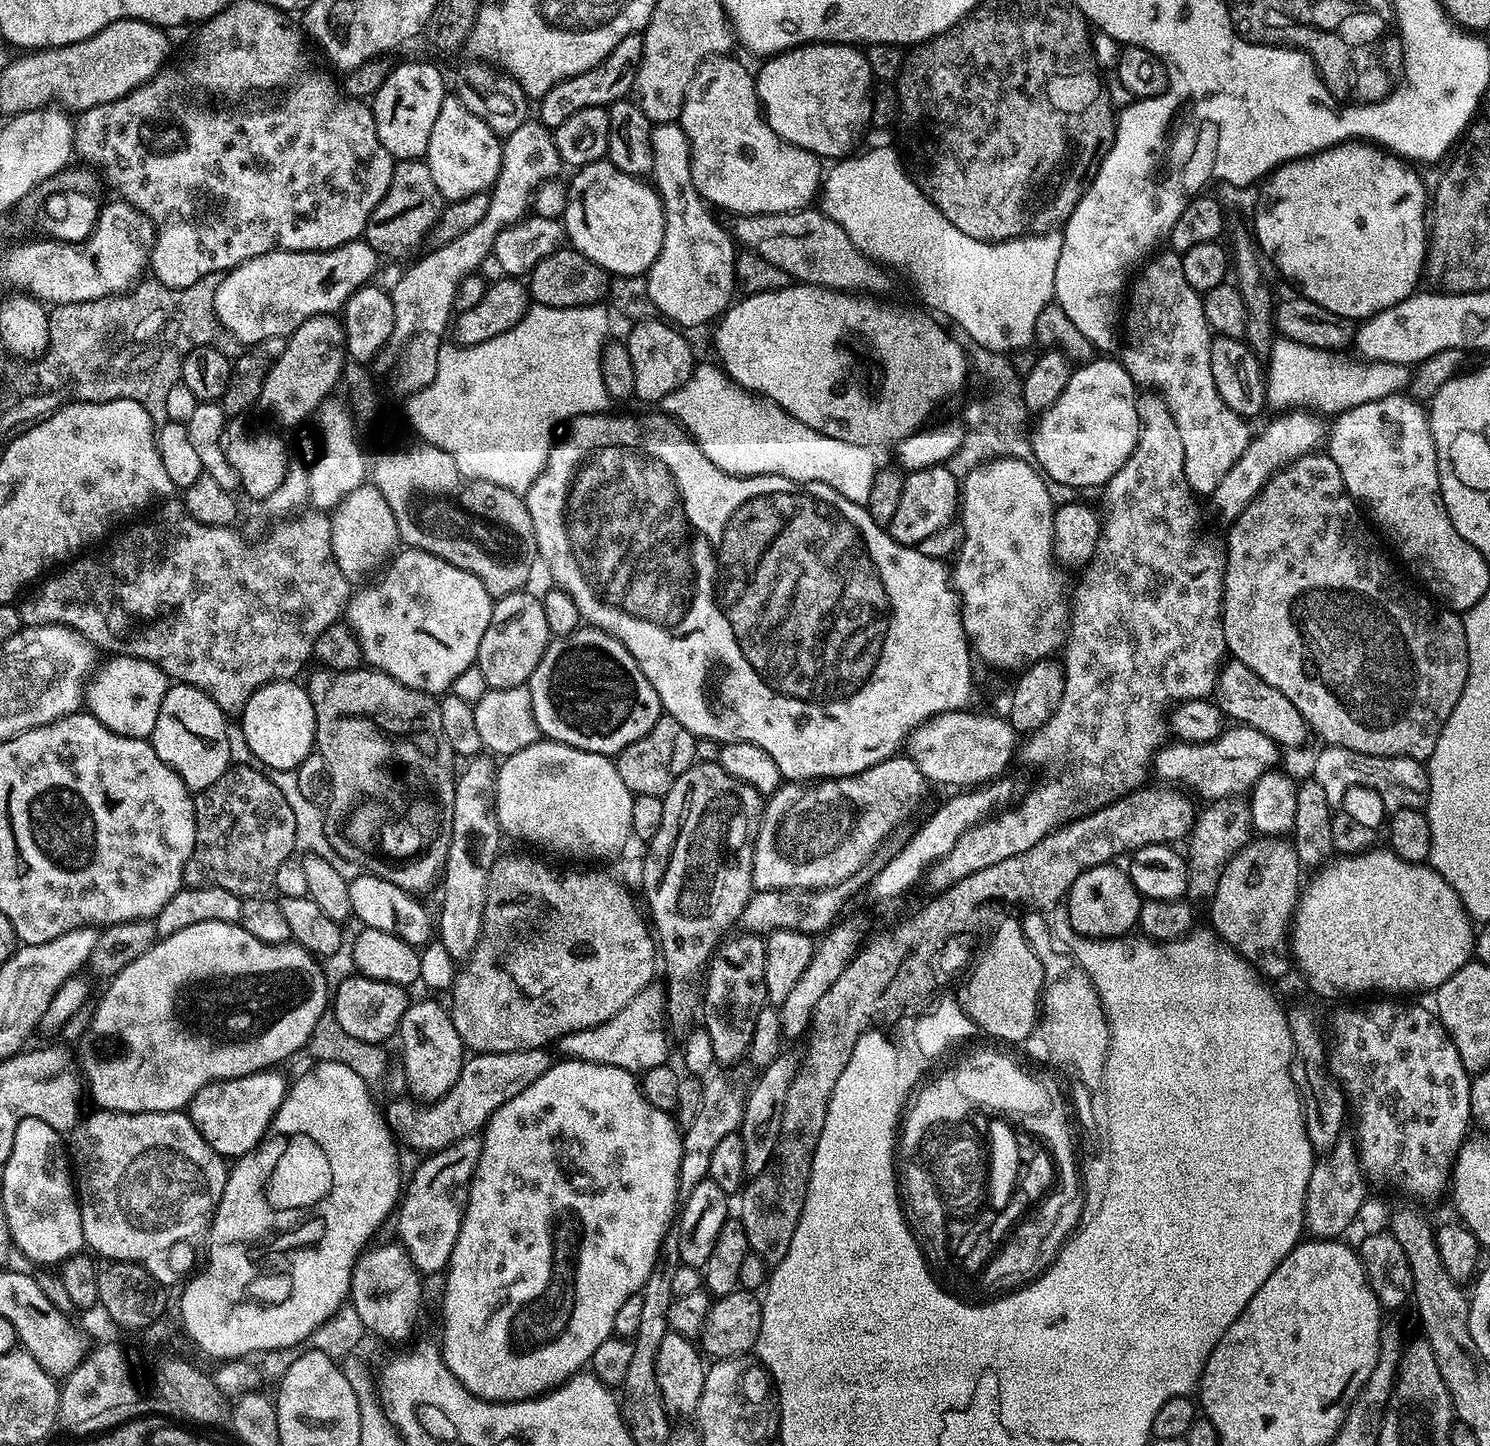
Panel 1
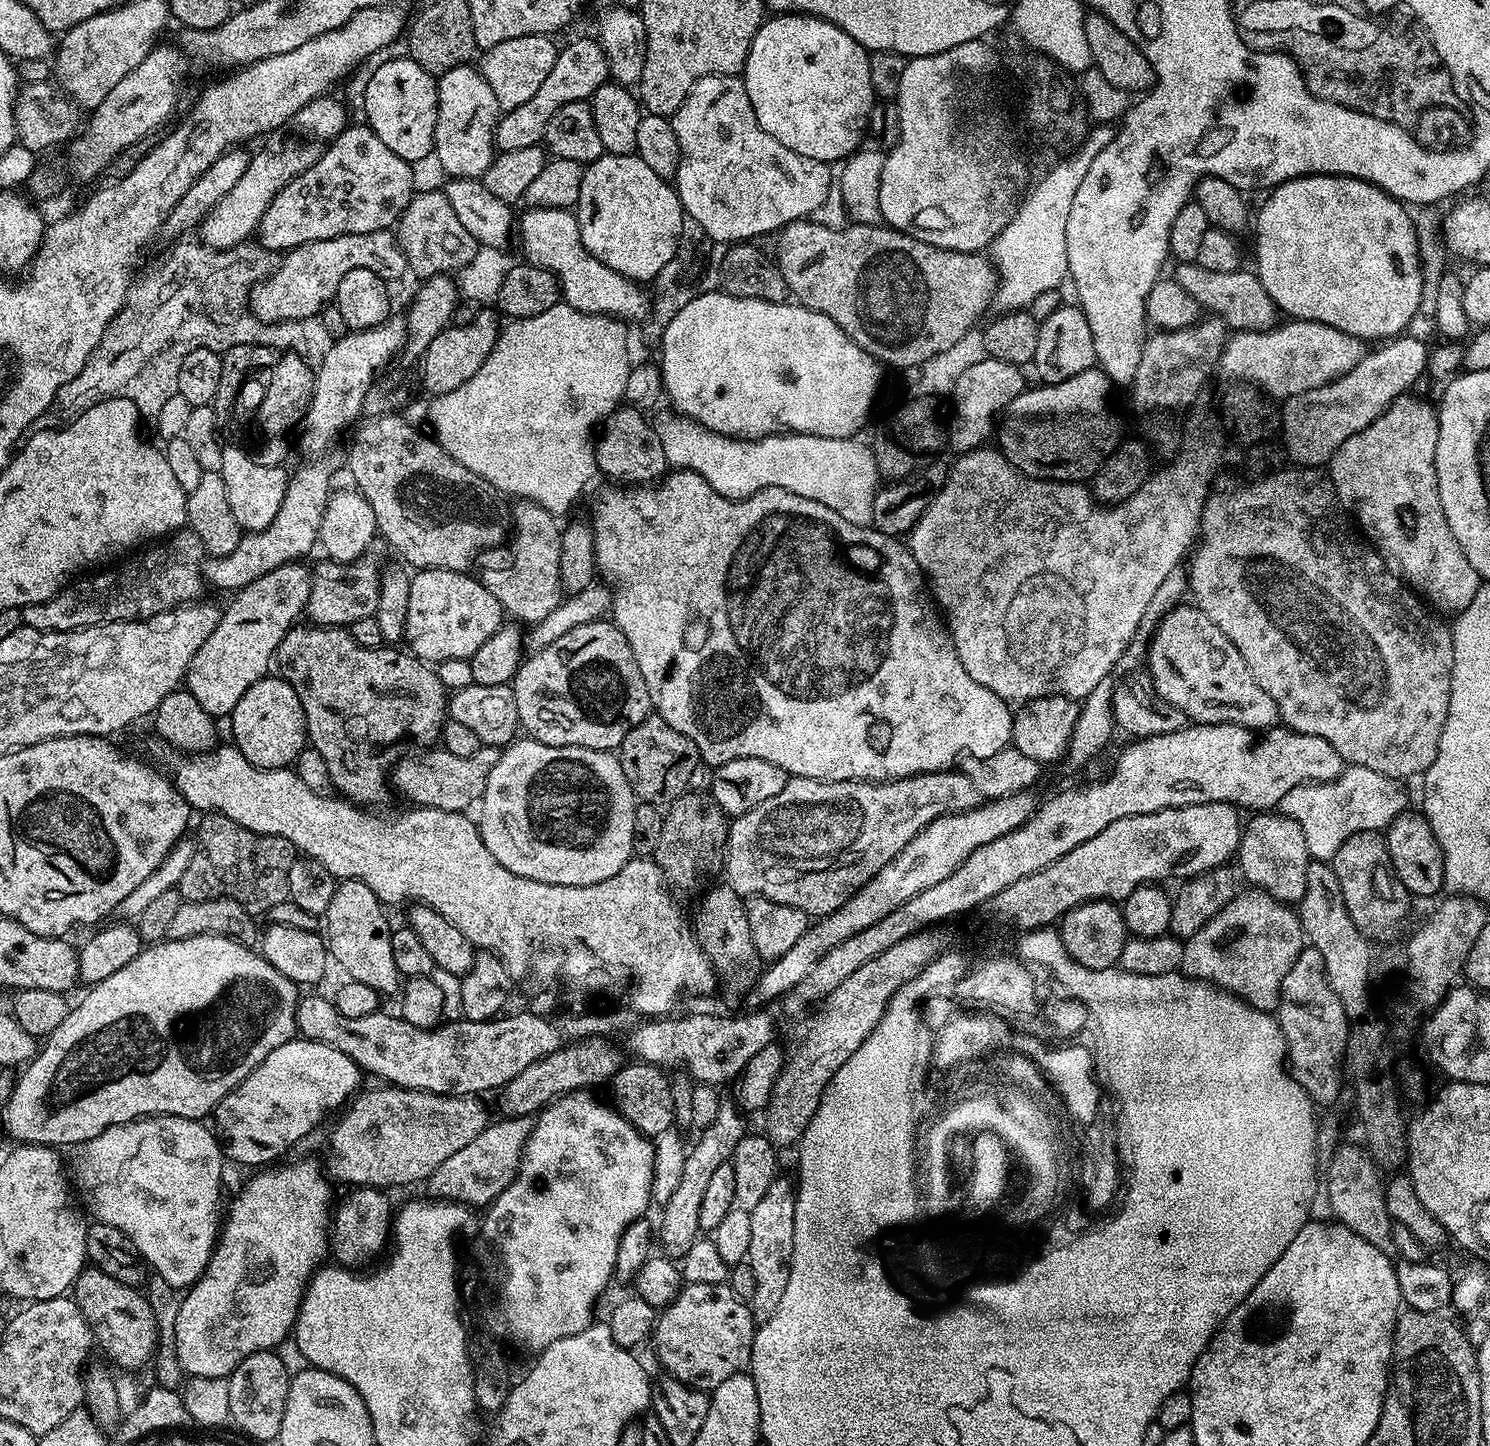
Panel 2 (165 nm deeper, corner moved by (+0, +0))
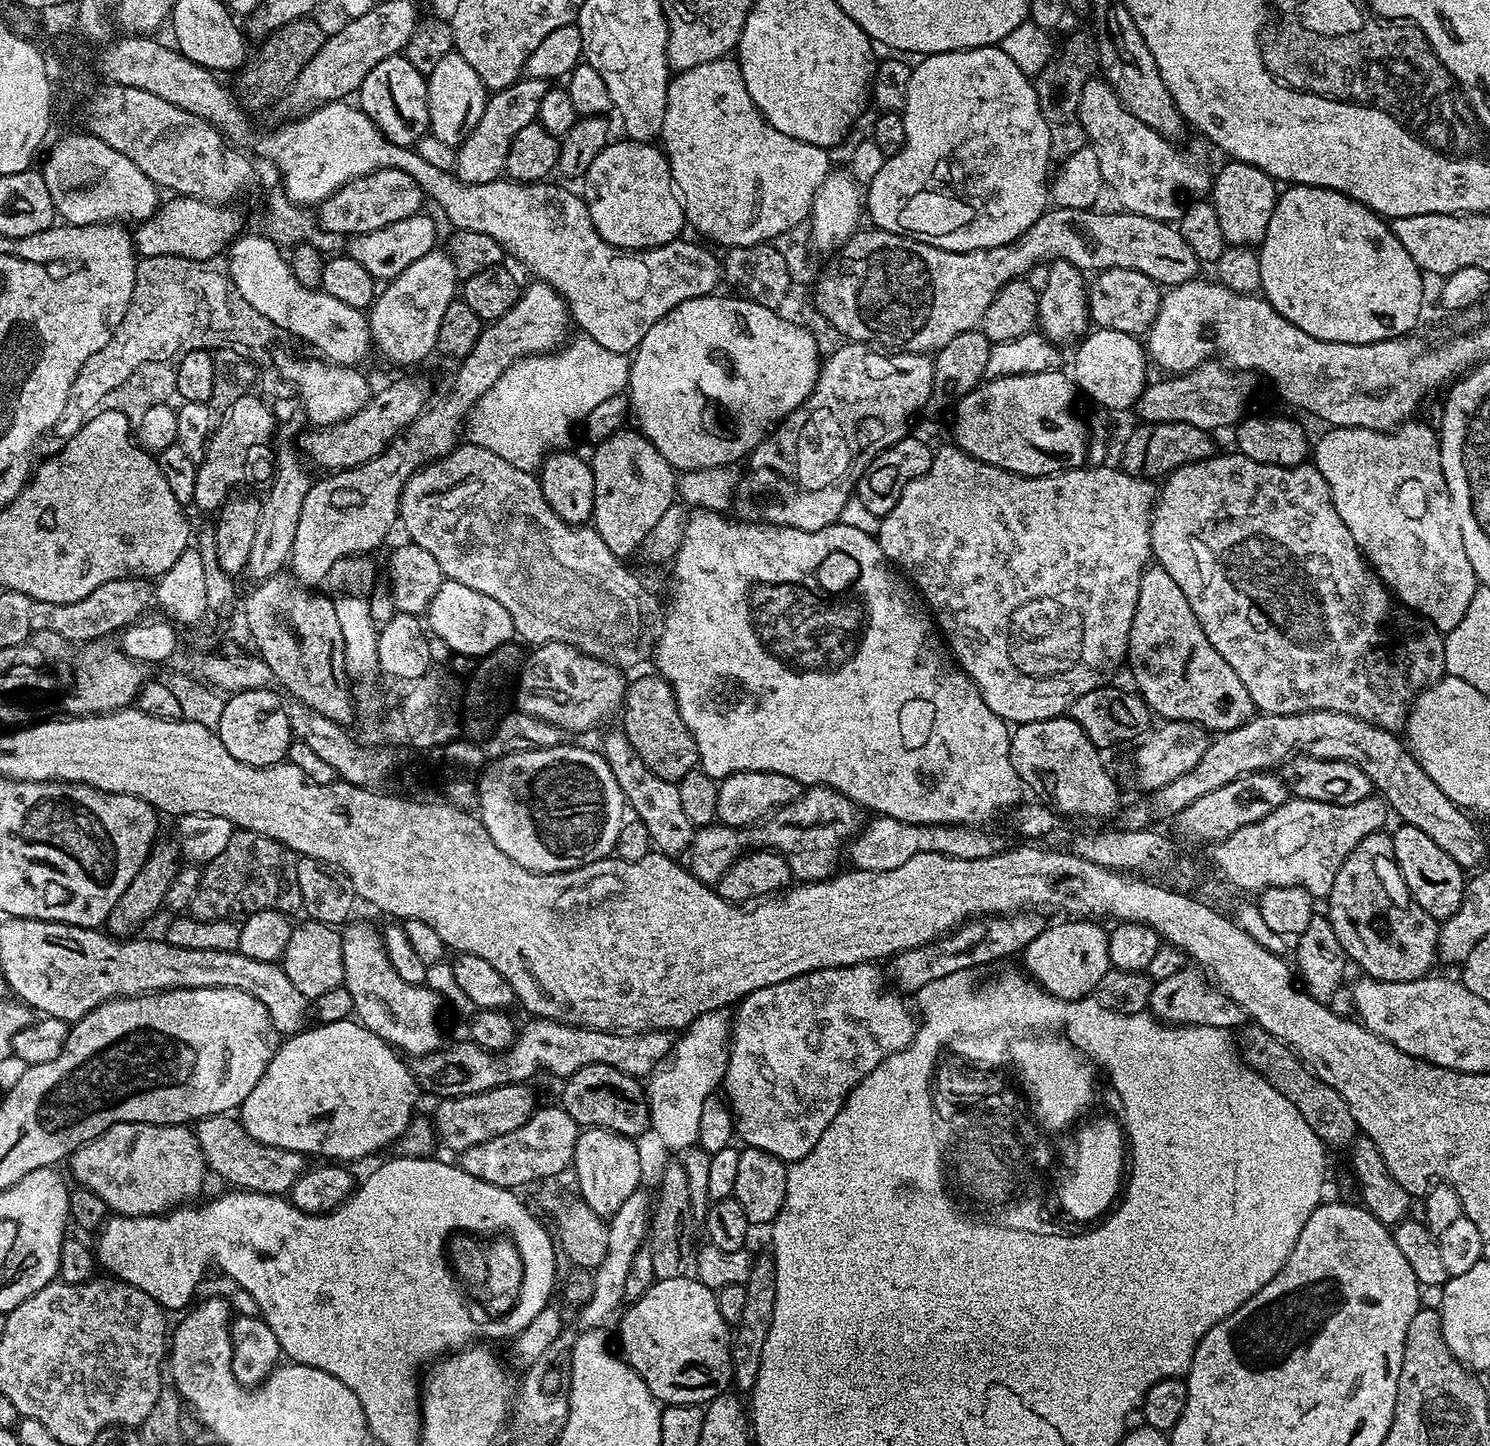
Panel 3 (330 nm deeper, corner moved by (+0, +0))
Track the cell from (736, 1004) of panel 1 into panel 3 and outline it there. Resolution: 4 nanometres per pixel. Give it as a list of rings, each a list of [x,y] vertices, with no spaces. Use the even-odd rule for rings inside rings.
[[[623,730],[605,734],[602,755],[622,790],[625,805],[631,811],[633,808],[636,811],[633,812],[635,819],[646,826],[653,849],[673,858],[679,857],[679,852],[687,853],[692,846],[694,825],[682,810],[677,785],[666,778],[658,778],[658,774],[654,774],[654,770],[650,770],[650,766],[646,766],[646,762],[638,758],[638,750],[630,746],[630,738],[626,738]]]

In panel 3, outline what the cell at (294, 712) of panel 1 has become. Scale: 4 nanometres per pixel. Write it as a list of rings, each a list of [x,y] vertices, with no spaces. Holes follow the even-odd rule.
[[[259,688],[233,692],[225,699],[221,721],[214,731],[222,746],[226,746],[226,750],[230,750],[230,754],[234,754],[238,762],[246,762],[246,766],[255,768],[268,768],[272,764],[281,763],[287,757],[294,737],[290,718],[284,709],[285,701],[280,700],[279,695],[281,693],[272,688]]]

